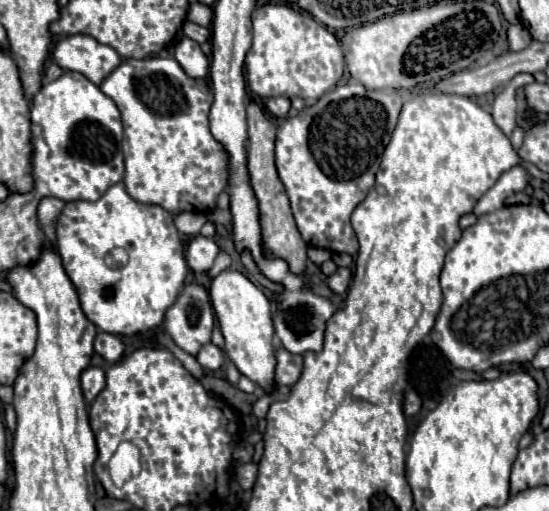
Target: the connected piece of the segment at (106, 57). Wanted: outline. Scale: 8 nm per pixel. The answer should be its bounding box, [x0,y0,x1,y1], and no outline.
[51,33,121,85]

